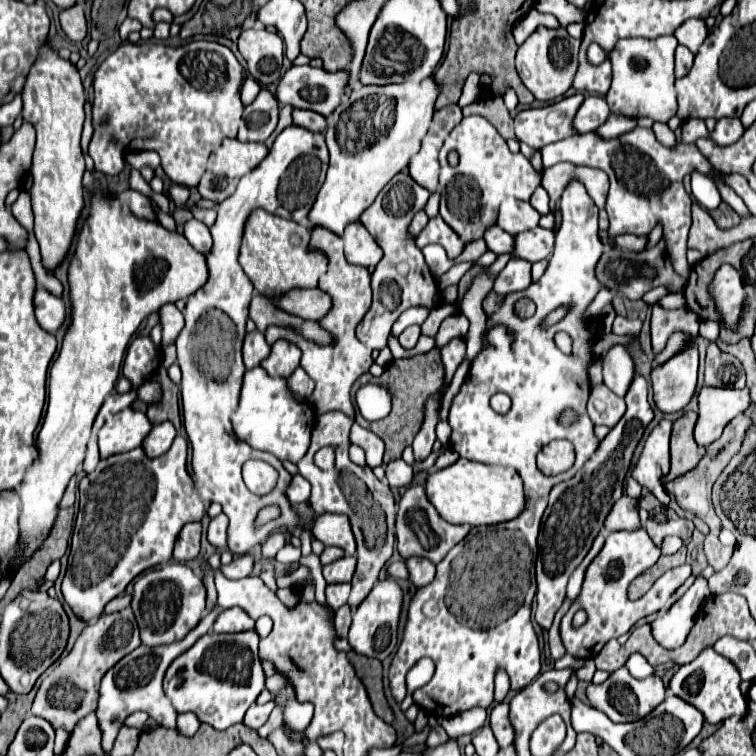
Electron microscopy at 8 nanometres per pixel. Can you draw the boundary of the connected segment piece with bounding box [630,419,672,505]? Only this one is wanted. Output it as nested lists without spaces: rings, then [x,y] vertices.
[[[662,419],[648,435],[638,463],[632,467],[632,477],[646,489],[650,489],[662,505],[670,503],[670,497],[662,485],[662,477],[670,469],[670,429],[672,421]]]

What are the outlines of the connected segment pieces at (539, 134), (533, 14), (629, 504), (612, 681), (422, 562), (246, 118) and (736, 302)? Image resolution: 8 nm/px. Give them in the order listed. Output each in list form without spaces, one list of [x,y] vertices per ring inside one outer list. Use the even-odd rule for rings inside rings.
[[[576,93],[572,97],[564,97],[558,103],[546,107],[532,107],[520,111],[514,117],[514,129],[518,141],[530,145],[532,149],[540,149],[548,143],[560,141],[572,135],[572,117],[576,109],[582,105],[584,95]]]
[[[532,9],[524,19],[520,19],[520,21],[514,25],[514,31],[512,31],[516,45],[520,45],[538,25],[546,25],[544,19],[546,19],[546,15],[540,15],[540,11],[536,11],[536,9]]]
[[[622,495],[610,509],[606,521],[604,521],[606,531],[620,531],[620,529],[638,529],[640,519],[638,519],[638,503],[636,499]]]
[[[622,667],[622,669],[612,671],[610,677],[600,685],[590,683],[588,689],[586,689],[586,695],[588,695],[590,705],[596,707],[598,711],[606,713],[610,717],[610,721],[630,723],[630,721],[646,717],[654,707],[658,707],[664,701],[664,683],[658,675],[650,675],[646,679],[634,679],[628,673],[628,669]]]
[[[408,557],[406,567],[408,567],[408,577],[416,587],[428,585],[432,581],[432,577],[436,575],[434,563],[424,557]]]
[[[262,89],[260,95],[248,107],[244,107],[242,123],[238,129],[238,141],[264,143],[276,129],[276,123],[278,123],[278,101],[268,93],[268,89]]]
[[[722,265],[712,281],[712,297],[716,301],[716,309],[720,309],[724,327],[734,327],[742,315],[746,301],[740,273],[736,273],[736,269],[730,265]]]

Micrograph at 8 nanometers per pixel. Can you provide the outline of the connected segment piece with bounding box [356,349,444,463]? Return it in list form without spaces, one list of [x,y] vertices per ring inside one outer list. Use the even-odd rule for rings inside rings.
[[[432,349],[424,355],[414,355],[414,357],[406,357],[406,359],[394,359],[380,377],[372,377],[372,375],[364,375],[368,377],[370,383],[380,383],[380,385],[386,385],[392,393],[392,411],[388,417],[384,417],[382,421],[374,421],[374,423],[368,423],[358,411],[356,411],[356,423],[360,423],[364,429],[376,433],[384,445],[386,445],[386,451],[384,451],[384,463],[392,461],[392,459],[400,459],[402,457],[402,451],[404,447],[408,447],[414,439],[414,435],[418,433],[420,429],[420,421],[424,419],[424,401],[442,389],[444,385],[444,369],[440,365],[440,353],[438,349]]]

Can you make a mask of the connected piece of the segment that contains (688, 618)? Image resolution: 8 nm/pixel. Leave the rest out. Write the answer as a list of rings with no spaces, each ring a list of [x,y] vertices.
[[[698,577],[696,583],[664,615],[660,615],[650,623],[652,637],[664,649],[670,651],[684,645],[704,599],[710,595],[710,591],[704,589],[706,589],[706,579]]]

